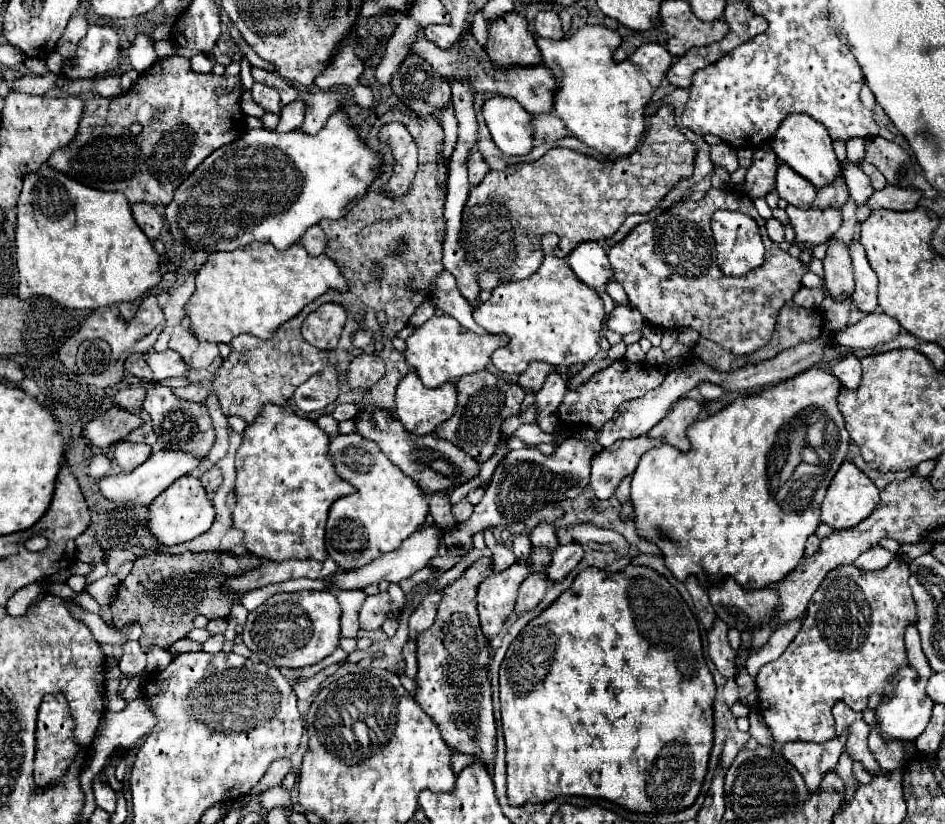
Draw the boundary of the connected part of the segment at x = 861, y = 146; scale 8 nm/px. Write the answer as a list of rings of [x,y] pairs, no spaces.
[[[861,138],[847,140],[847,158],[849,160],[859,162],[859,160],[863,160],[863,154],[865,154],[865,140],[861,140]]]

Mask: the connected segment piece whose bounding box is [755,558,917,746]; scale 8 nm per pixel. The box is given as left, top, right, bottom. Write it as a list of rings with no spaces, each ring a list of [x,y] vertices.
[[[893,558],[889,566],[877,572],[861,572],[855,566],[839,566],[823,578],[807,604],[807,614],[799,634],[775,662],[769,662],[759,670],[755,680],[759,710],[775,746],[783,746],[791,740],[827,742],[835,738],[835,720],[831,714],[835,702],[843,700],[851,710],[861,712],[867,708],[869,696],[885,692],[885,684],[893,678],[893,674],[905,668],[907,648],[903,636],[907,626],[915,626],[917,622],[917,606],[907,578],[909,564],[901,558]]]

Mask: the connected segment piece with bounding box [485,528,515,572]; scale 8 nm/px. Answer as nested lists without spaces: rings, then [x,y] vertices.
[[[485,530],[485,544],[487,548],[493,552],[493,566],[495,566],[495,572],[497,570],[503,570],[507,568],[509,564],[515,562],[515,556],[509,548],[505,548],[501,542],[497,542],[497,538],[493,536],[493,530]]]

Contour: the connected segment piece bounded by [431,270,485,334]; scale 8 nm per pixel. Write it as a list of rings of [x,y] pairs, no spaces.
[[[441,270],[437,274],[437,280],[435,280],[435,286],[431,292],[431,302],[437,308],[441,308],[445,314],[459,320],[459,324],[463,324],[471,332],[485,334],[485,330],[481,326],[477,326],[477,322],[473,320],[473,316],[471,316],[473,308],[465,300],[465,296],[461,296],[461,292],[457,288],[457,280],[453,280],[453,274],[449,270]]]

